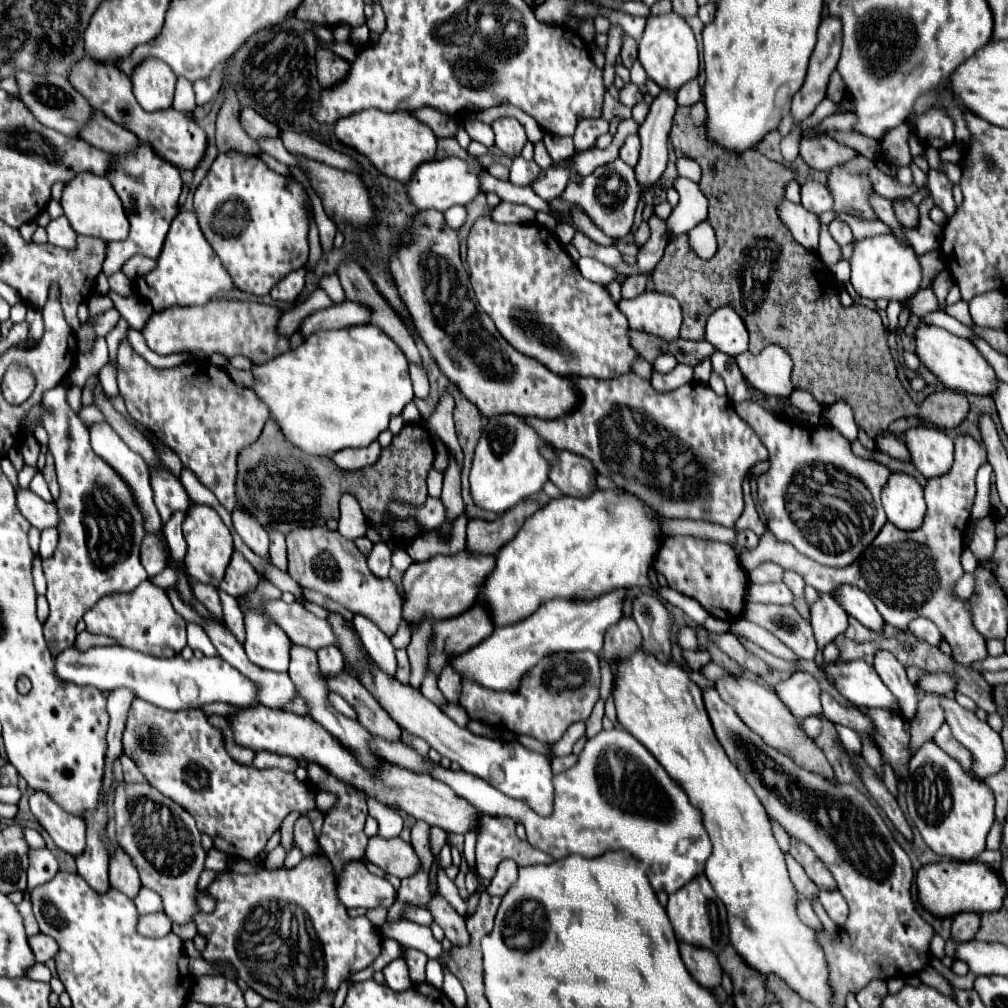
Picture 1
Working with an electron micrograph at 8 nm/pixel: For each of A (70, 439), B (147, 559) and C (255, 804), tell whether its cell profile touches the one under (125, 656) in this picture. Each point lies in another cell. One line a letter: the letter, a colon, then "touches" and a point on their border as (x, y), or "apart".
A: touches (63, 649)
B: apart
C: touches (164, 708)

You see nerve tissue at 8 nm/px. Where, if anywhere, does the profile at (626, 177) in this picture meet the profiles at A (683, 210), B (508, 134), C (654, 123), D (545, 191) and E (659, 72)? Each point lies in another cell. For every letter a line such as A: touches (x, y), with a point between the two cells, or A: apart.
A: apart
B: apart
C: touches (637, 179)
D: touches (569, 184)
E: apart

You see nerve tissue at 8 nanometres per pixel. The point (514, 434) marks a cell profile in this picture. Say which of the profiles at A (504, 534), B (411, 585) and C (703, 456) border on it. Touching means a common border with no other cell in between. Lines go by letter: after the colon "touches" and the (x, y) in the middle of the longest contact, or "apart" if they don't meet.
A: touches (517, 503)
B: apart
C: touches (535, 430)

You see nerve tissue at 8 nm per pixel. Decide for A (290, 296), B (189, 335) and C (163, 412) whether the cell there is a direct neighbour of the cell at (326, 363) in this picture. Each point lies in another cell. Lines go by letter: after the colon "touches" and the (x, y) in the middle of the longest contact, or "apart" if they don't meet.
A: apart
B: touches (272, 357)
C: touches (261, 402)

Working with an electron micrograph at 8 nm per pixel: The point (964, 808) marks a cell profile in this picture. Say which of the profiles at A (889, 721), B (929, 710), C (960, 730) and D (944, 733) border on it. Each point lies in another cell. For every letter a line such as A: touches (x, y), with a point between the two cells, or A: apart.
A: touches (908, 766)
B: touches (922, 744)
C: touches (975, 777)
D: touches (950, 755)

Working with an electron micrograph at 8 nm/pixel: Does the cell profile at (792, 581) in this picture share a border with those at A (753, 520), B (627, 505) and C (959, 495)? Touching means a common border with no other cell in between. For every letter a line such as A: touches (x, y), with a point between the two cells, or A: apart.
A: apart
B: apart
C: touches (799, 574)

